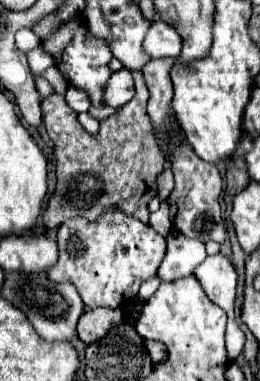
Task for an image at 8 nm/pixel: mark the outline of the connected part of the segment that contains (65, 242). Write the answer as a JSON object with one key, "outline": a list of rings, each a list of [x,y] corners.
{"outline":[[[107,208],[95,222],[87,218],[71,218],[59,226],[59,262],[47,272],[55,284],[71,282],[77,286],[89,310],[99,306],[119,308],[135,302],[139,286],[153,278],[165,258],[167,240],[151,224],[125,214],[117,208]]]}

